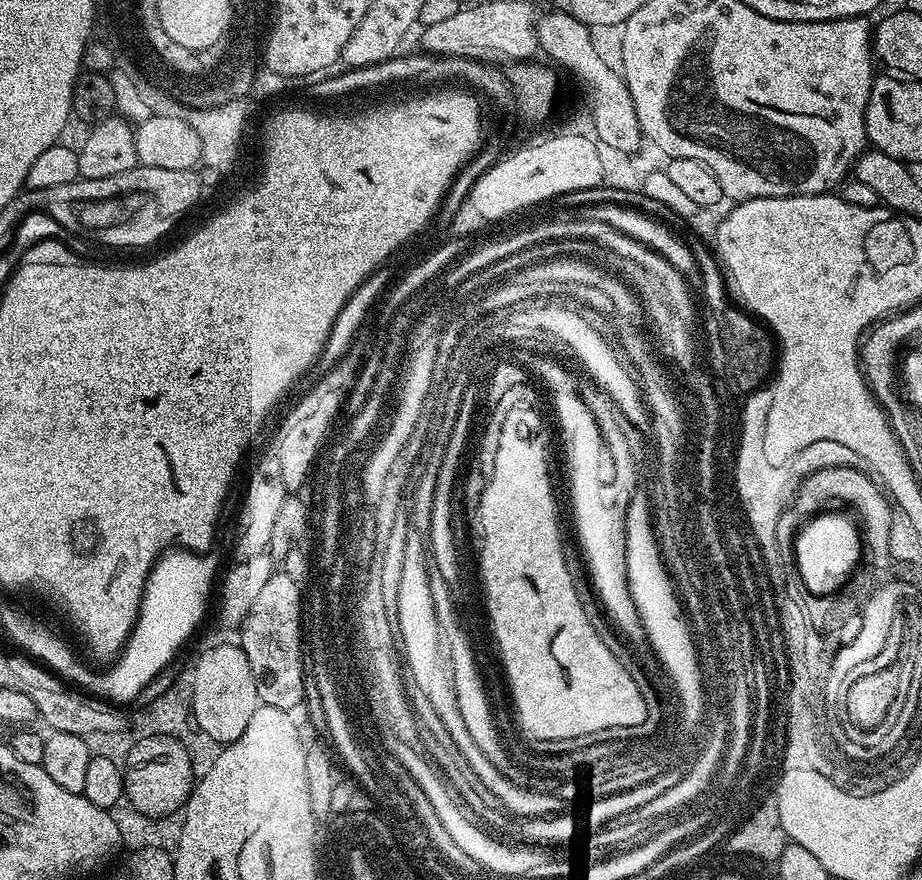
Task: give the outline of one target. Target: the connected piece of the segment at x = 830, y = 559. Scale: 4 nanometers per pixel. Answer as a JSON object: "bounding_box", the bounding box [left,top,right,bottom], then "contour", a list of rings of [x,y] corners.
{"bounding_box":[794,513,862,596],"contour":[[[834,513],[813,516],[804,522],[795,535],[794,552],[799,574],[805,589],[814,596],[828,595],[838,590],[861,560],[862,538],[855,521]]]}

